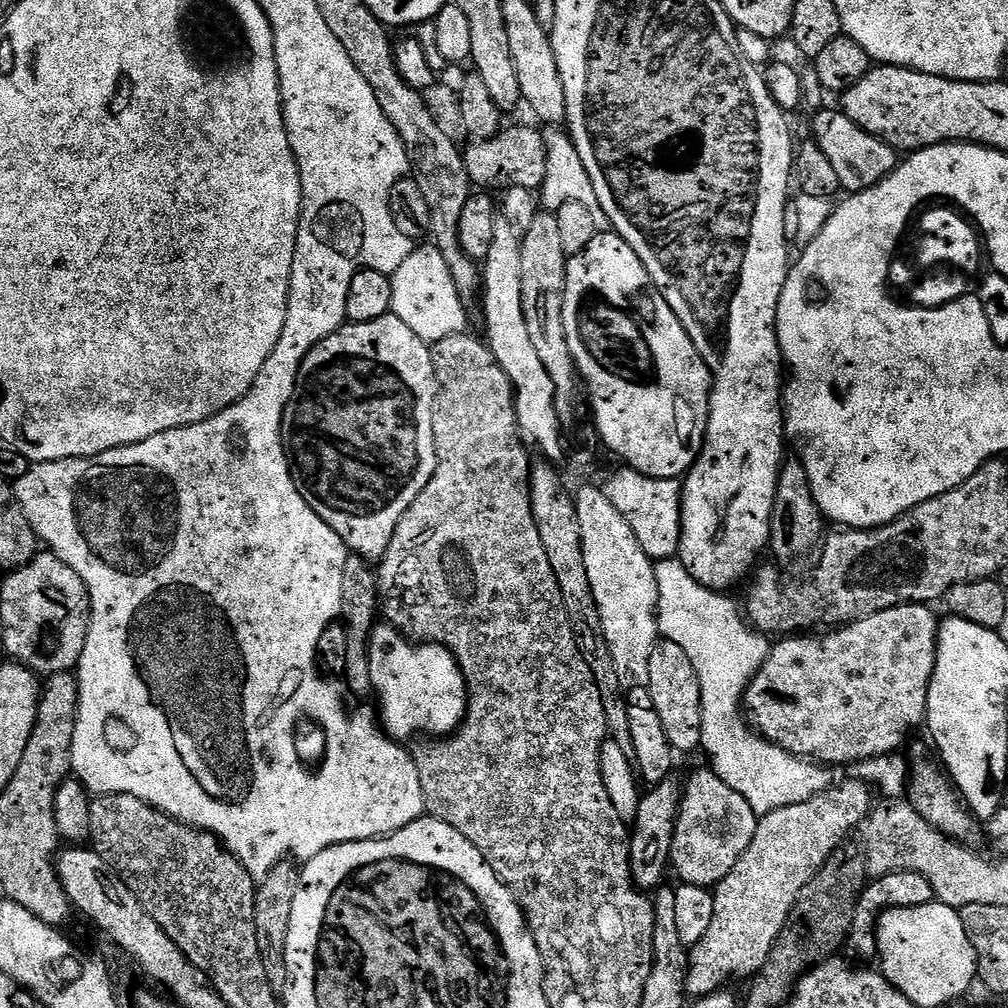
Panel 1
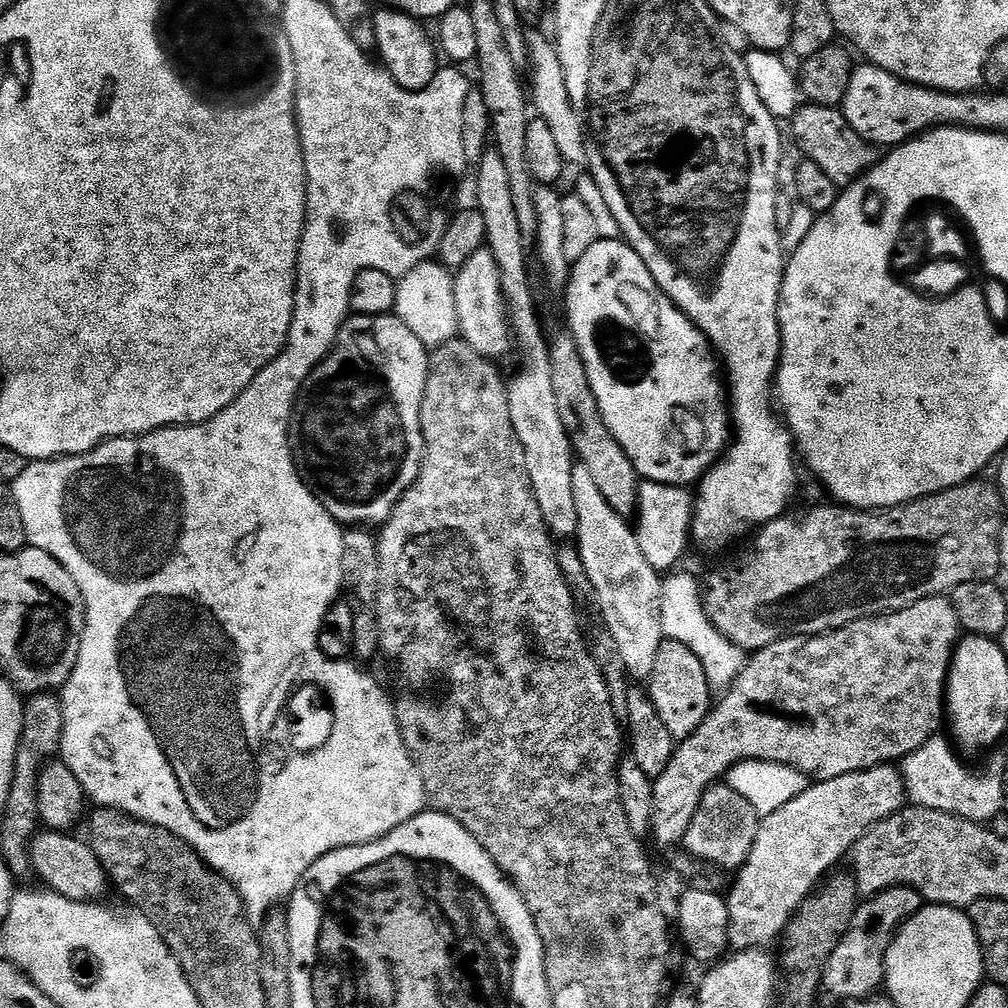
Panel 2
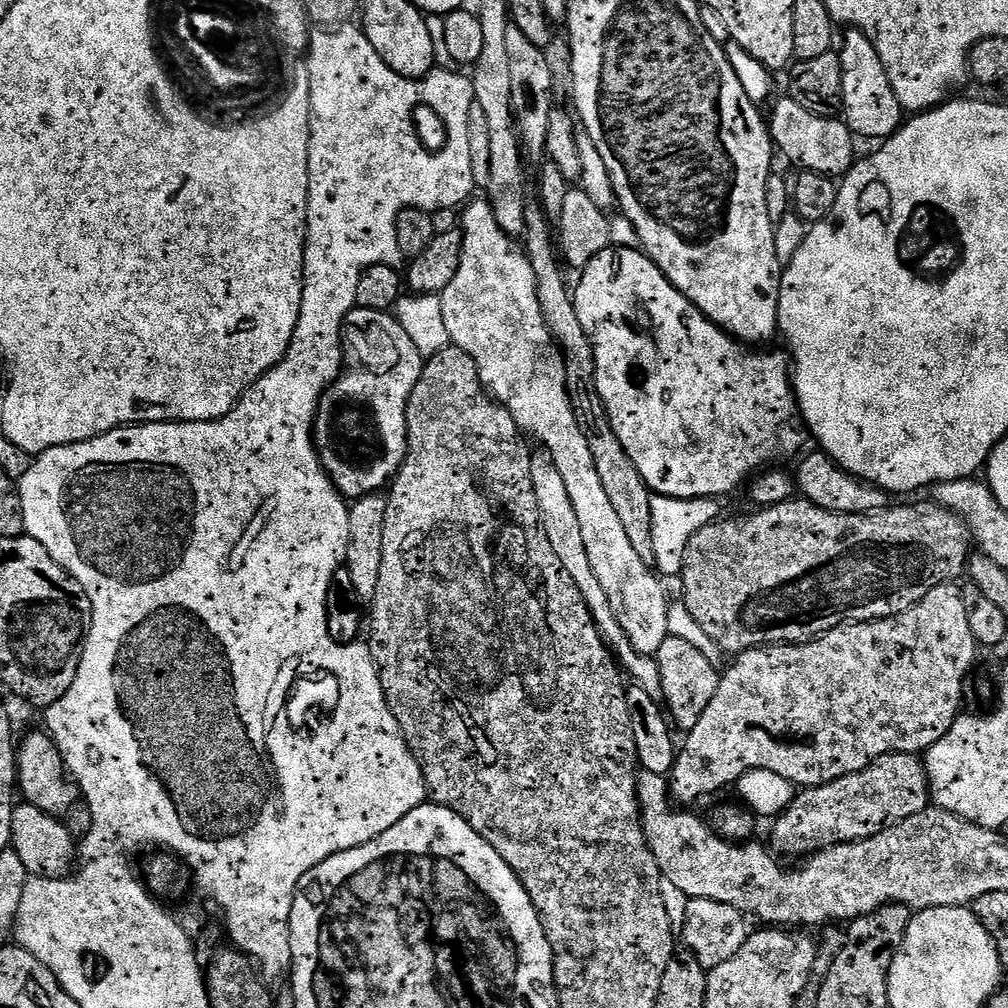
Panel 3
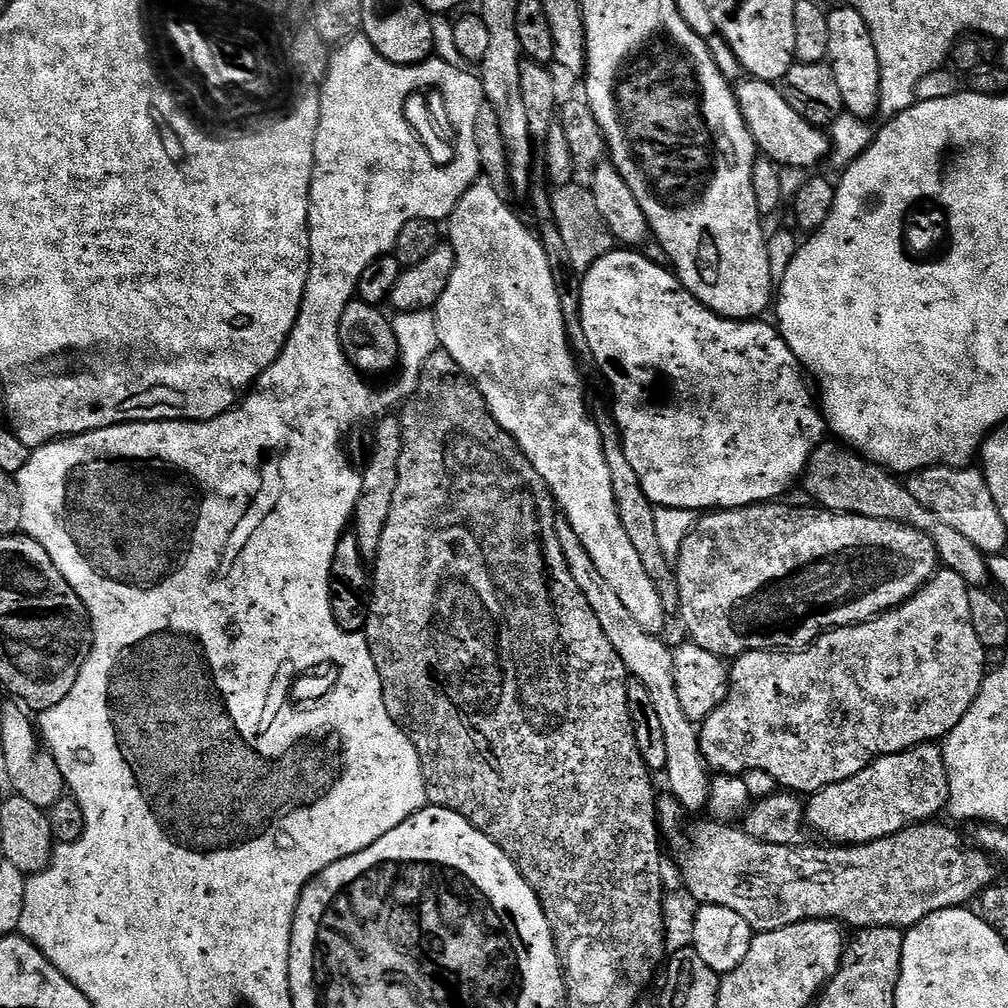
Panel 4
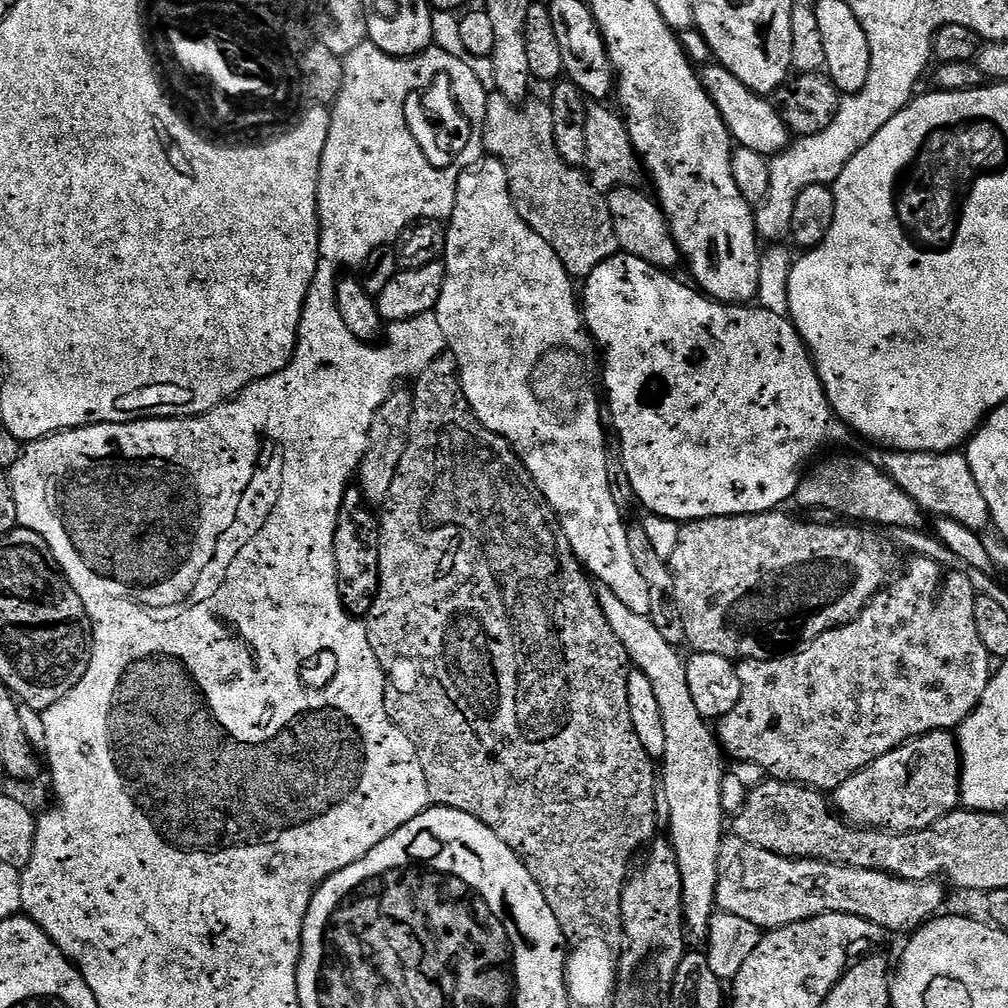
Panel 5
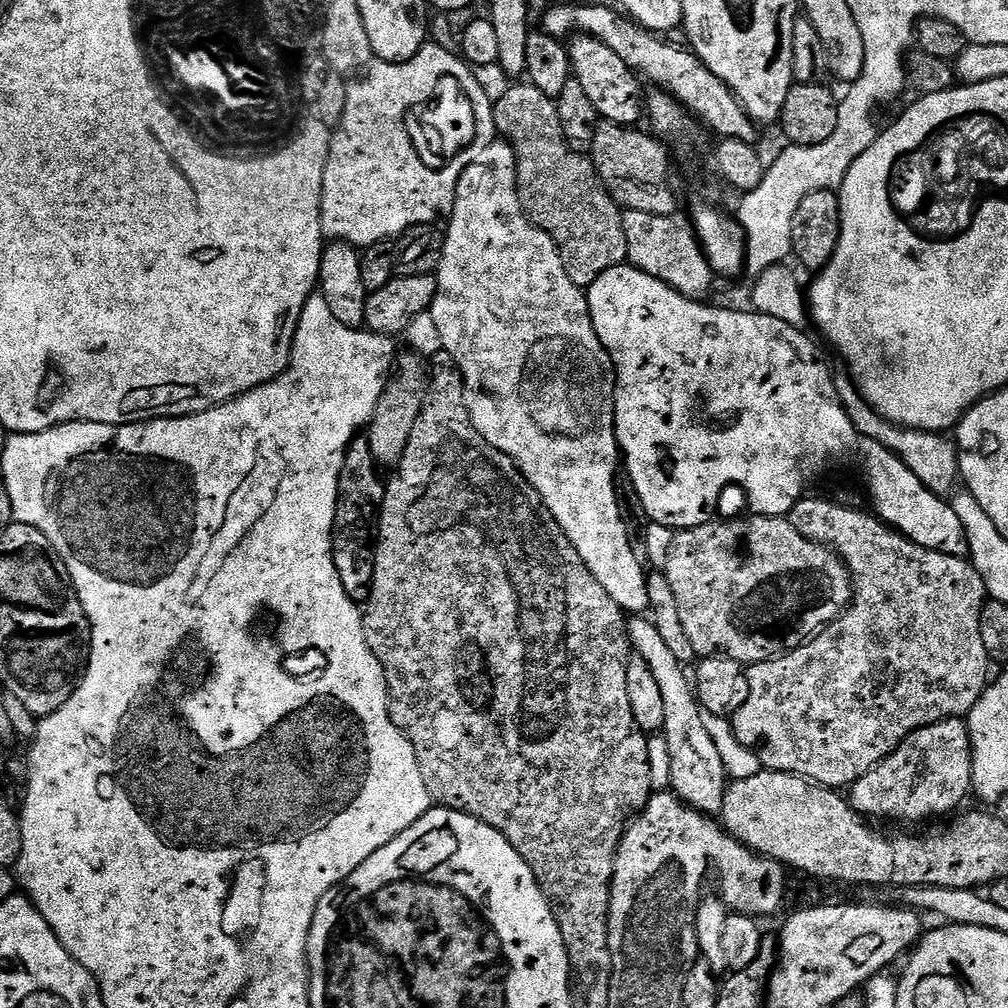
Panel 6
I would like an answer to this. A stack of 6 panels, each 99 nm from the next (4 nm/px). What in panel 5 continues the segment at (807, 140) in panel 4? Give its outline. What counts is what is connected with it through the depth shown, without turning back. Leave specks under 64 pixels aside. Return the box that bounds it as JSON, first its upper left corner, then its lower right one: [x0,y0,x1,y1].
[699,62,790,158]

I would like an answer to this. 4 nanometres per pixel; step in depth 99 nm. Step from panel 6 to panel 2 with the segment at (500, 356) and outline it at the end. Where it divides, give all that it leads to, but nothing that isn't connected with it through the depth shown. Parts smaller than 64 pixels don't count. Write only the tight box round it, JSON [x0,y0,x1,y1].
[454,247,666,682]

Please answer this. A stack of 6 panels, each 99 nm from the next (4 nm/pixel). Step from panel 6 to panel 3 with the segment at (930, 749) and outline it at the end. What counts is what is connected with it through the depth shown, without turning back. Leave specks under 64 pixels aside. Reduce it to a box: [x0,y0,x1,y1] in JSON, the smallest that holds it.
[772,752,930,858]

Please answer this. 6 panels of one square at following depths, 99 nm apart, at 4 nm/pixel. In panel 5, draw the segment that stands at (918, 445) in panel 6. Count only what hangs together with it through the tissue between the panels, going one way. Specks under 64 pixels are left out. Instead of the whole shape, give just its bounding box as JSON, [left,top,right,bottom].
[878,450,990,530]

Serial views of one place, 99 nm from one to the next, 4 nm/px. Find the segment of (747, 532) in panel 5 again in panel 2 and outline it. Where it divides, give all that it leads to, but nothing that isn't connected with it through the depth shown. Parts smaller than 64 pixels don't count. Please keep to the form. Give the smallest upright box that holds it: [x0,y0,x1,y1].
[702,478,1006,654]

